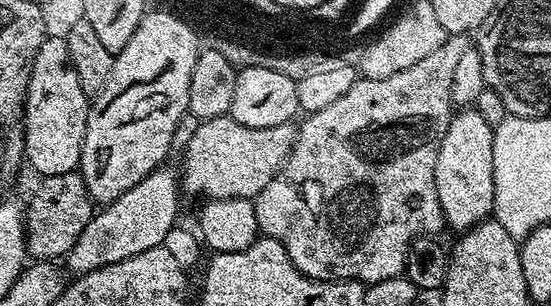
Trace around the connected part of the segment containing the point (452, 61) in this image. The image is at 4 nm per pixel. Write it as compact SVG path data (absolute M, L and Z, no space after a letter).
M450 34L446 37L443 44L439 44L439 48L435 48L435 52L430 52L424 60L418 60L416 64L411 64L411 68L403 68L403 72L395 72L395 76L387 76L383 80L371 80L370 78L358 77L355 84L351 84L350 90L346 92L339 100L334 100L328 108L319 108L319 112L308 115L304 120L305 123L300 123L297 131L297 139L293 141L291 152L287 156L285 163L281 165L281 171L276 174L271 180L271 184L267 184L267 188L263 188L263 192L259 192L255 199L257 208L257 229L266 238L274 238L279 240L279 244L283 244L283 248L287 248L287 256L291 256L291 264L295 264L295 268L299 268L299 272L303 272L303 276L314 278L320 282L346 282L347 280L355 280L356 282L370 283L378 282L379 280L391 280L392 278L402 277L406 273L409 260L411 257L411 247L422 236L432 236L440 230L446 229L445 217L443 216L443 208L439 202L439 192L435 188L435 164L439 156L439 148L443 144L443 136L447 132L449 122L453 119L455 113L455 103L451 96L451 84L455 80L455 68L459 65L459 59L463 56L463 52L467 52L471 48L471 38L469 34Z

